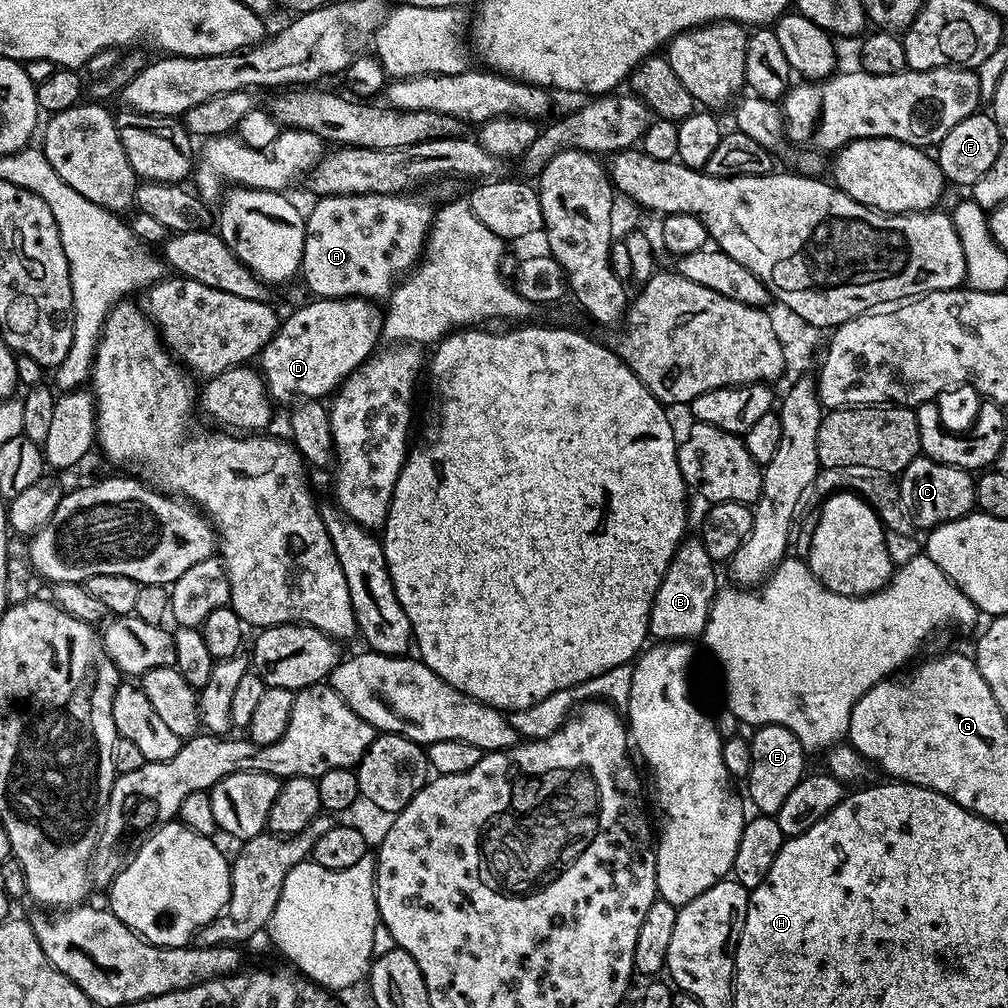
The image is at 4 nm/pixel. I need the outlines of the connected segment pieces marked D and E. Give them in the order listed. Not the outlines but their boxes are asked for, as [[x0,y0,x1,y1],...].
[[258,296,384,401],[746,724,806,816]]

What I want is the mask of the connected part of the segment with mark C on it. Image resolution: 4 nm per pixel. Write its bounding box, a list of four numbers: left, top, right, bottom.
[898,454,976,530]

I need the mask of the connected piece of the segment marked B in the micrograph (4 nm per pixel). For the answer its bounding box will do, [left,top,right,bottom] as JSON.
[649,536,720,642]

